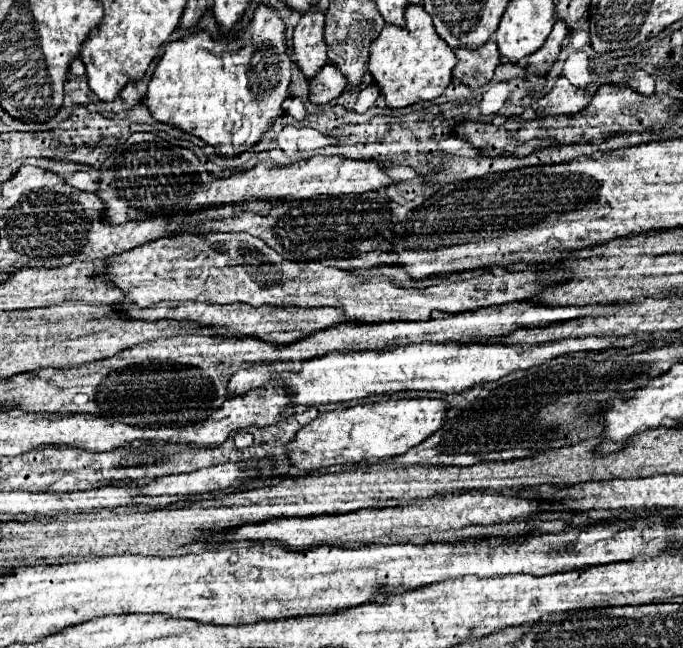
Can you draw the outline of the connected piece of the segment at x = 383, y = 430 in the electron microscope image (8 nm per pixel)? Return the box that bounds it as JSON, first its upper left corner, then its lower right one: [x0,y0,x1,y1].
[288,397,448,473]

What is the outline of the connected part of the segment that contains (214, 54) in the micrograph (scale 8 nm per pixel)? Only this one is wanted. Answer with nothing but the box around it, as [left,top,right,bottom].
[146,3,292,155]

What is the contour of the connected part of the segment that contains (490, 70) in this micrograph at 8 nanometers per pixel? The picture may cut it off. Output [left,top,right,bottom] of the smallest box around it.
[454,41,500,87]

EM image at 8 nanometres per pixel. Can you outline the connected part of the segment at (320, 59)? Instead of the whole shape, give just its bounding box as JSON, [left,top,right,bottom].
[294,13,328,79]

